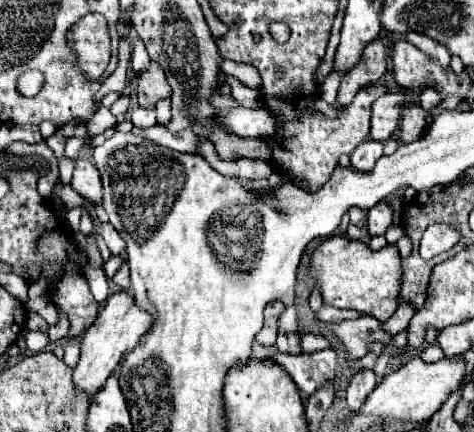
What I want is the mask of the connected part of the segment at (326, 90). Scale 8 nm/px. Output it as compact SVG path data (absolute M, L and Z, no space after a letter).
M333 69L333 71L325 77L325 81L323 81L323 85L321 85L321 97L323 97L327 103L331 103L332 106L338 109L340 109L340 106L338 106L336 102L336 97L341 79L343 79L343 71Z

